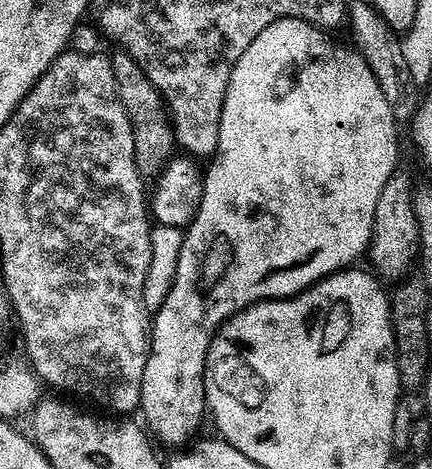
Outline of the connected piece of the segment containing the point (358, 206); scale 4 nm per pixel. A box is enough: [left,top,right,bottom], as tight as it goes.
[140,18,399,444]

